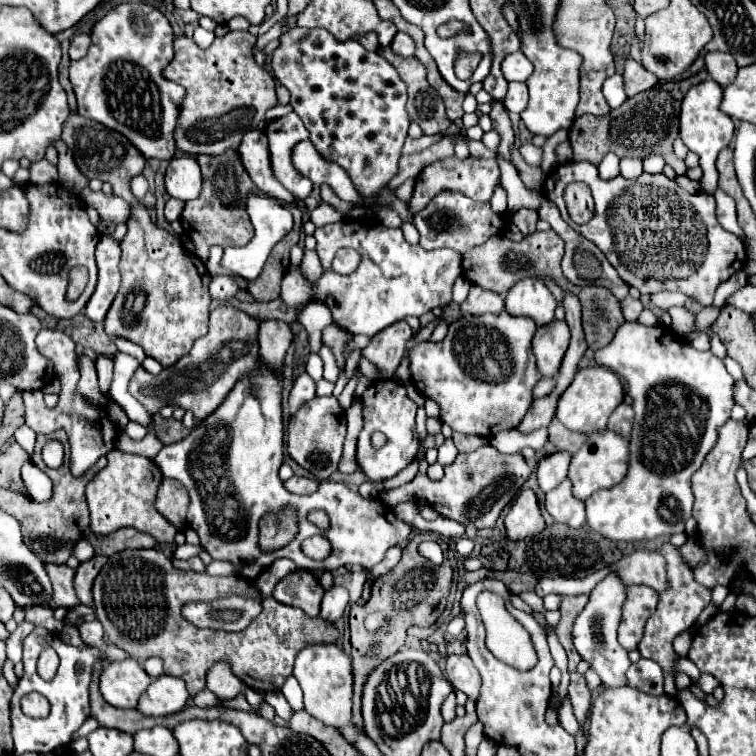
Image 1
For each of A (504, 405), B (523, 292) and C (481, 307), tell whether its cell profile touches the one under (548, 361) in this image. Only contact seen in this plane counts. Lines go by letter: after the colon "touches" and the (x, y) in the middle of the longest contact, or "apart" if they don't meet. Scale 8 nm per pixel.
A: touches (534, 355)
B: touches (546, 323)
C: apart

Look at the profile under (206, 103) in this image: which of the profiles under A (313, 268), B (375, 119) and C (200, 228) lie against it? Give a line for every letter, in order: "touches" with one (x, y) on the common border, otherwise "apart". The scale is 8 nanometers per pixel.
A: apart
B: touches (272, 75)
C: touches (216, 154)

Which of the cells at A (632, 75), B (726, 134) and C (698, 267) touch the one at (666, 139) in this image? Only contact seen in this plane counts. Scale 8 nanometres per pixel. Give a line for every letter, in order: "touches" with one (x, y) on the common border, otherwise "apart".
A: touches (644, 91)
B: touches (681, 102)
C: touches (587, 161)

